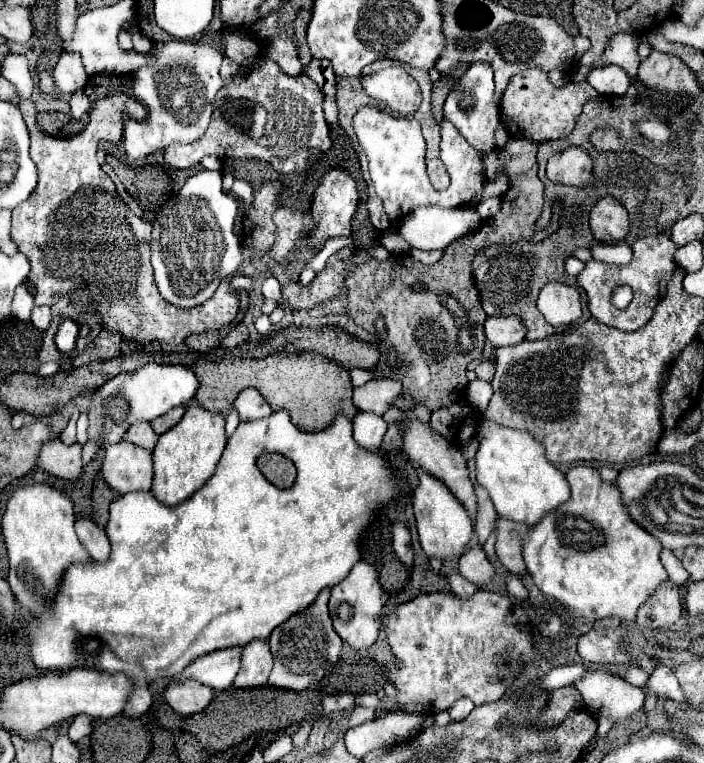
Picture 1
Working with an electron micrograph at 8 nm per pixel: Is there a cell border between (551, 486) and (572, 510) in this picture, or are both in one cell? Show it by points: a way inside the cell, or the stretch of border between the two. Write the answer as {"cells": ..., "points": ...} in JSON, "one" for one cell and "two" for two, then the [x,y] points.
{"cells":"two","points":[[529,527],[539,524],[539,521],[544,516],[565,504],[571,498],[571,488],[569,487],[564,470]]}

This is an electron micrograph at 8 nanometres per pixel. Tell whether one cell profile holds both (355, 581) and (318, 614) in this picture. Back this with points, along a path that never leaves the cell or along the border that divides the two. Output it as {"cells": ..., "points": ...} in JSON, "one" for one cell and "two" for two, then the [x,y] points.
{"cells":"two","points":[[331,589],[331,596],[329,599],[329,613],[333,622],[334,630],[342,637],[343,643],[345,645]]}

